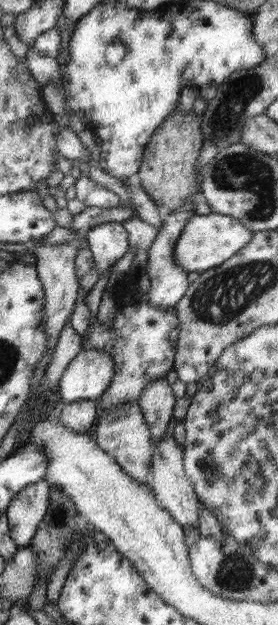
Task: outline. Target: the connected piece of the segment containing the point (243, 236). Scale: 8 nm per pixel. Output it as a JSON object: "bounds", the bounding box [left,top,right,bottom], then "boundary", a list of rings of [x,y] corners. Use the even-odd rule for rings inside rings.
{"bounds":[175,213,252,273],"boundary":[[[195,213],[184,226],[182,236],[175,247],[176,264],[186,272],[203,273],[215,266],[222,265],[236,253],[246,248],[252,240],[252,230],[244,222],[226,214],[209,213],[200,215]]]}

